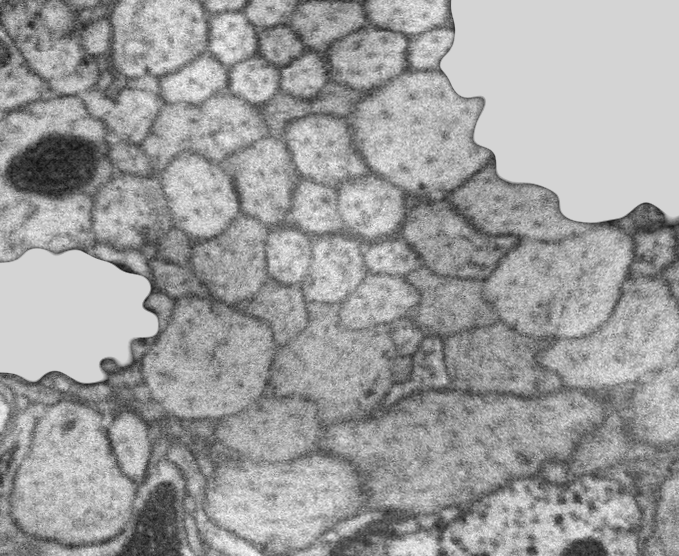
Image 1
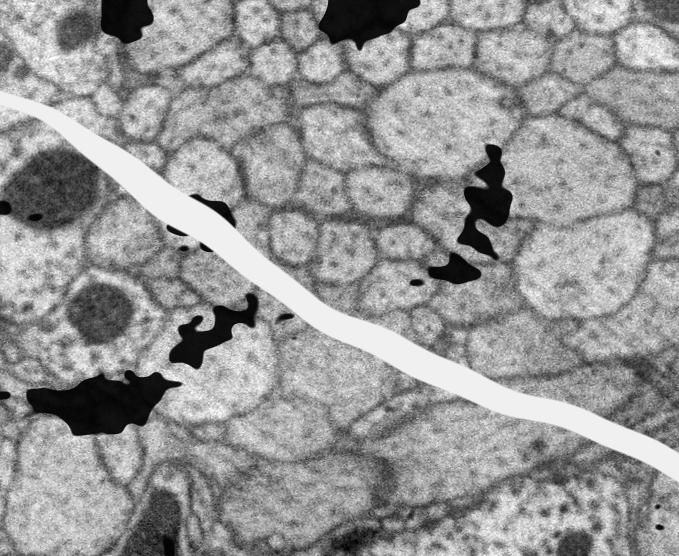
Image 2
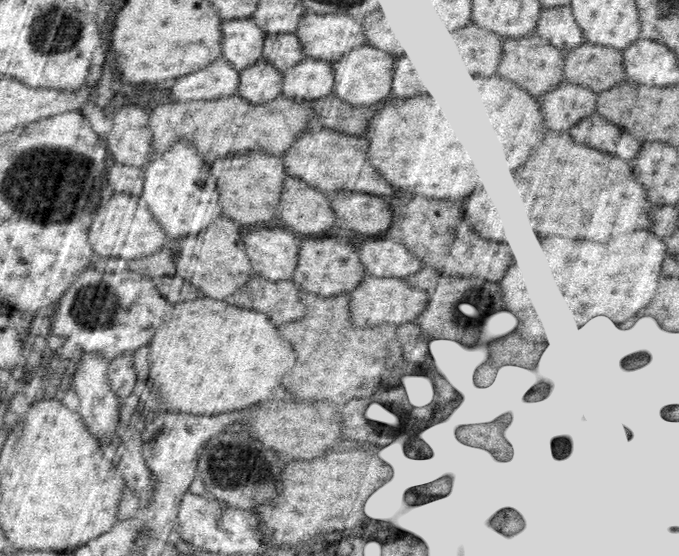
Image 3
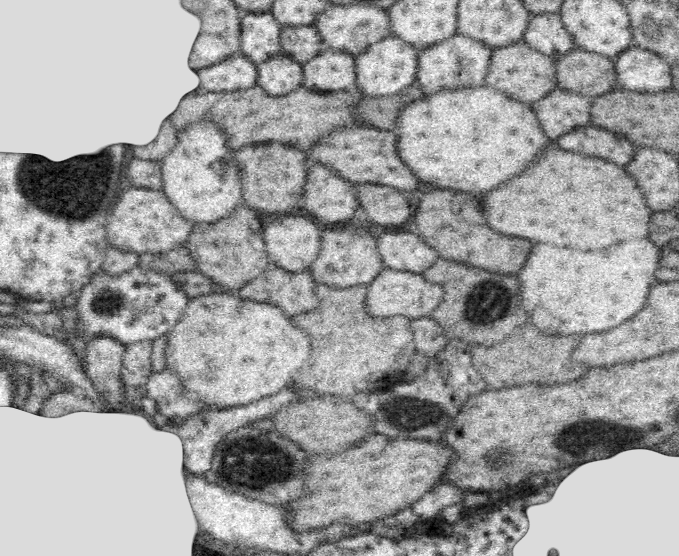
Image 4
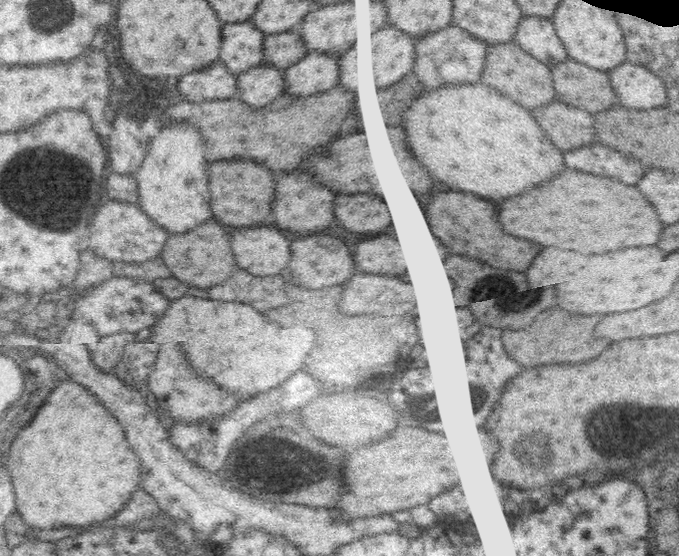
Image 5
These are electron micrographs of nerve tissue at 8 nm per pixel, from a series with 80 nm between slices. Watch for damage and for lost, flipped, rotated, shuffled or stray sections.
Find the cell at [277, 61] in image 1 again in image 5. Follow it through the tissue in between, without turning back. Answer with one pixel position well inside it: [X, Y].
[283, 50]

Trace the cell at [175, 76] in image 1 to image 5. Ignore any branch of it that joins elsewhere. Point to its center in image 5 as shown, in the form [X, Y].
[215, 85]

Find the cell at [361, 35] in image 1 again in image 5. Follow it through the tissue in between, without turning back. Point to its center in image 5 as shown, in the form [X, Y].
[388, 54]

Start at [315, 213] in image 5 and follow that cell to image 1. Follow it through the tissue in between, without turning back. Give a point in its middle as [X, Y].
[314, 208]

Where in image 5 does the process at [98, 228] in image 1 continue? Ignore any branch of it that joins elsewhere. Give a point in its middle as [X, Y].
[122, 232]

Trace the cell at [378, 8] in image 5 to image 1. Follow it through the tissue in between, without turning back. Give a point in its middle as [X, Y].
[319, 22]

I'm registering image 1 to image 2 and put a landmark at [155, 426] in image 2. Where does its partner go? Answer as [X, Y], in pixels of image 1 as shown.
[162, 417]

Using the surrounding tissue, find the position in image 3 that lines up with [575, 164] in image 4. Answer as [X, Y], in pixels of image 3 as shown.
[585, 159]

